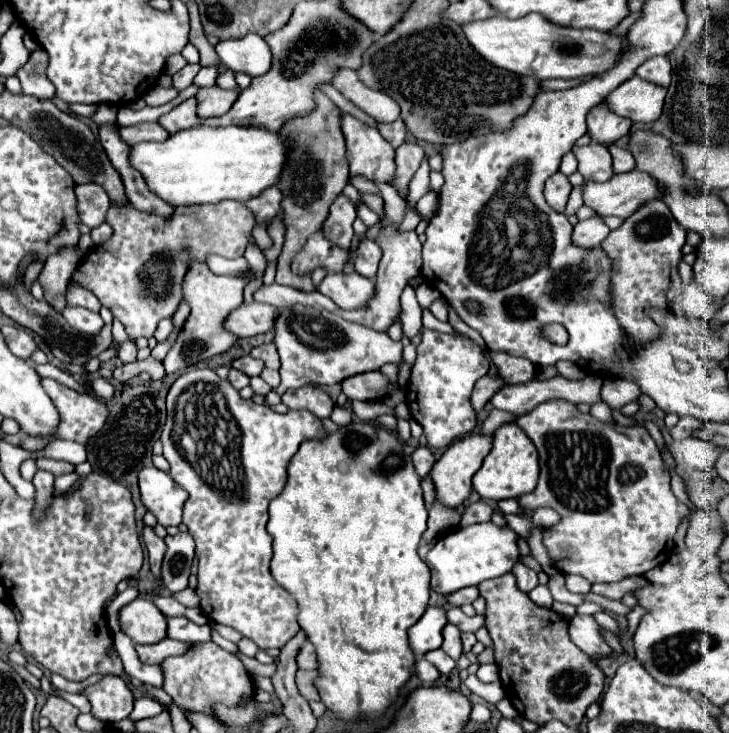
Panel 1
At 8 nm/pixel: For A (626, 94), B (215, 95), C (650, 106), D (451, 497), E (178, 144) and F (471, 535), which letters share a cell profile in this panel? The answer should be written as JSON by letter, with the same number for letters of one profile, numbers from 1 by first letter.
{"A":1,"B":2,"C":1,"D":3,"E":4,"F":5}

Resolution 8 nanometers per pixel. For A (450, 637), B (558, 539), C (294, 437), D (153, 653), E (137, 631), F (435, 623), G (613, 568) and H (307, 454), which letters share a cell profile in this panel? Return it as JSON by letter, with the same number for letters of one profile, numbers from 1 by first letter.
{"A":1,"B":2,"C":3,"D":4,"E":5,"F":6,"G":2,"H":7}

